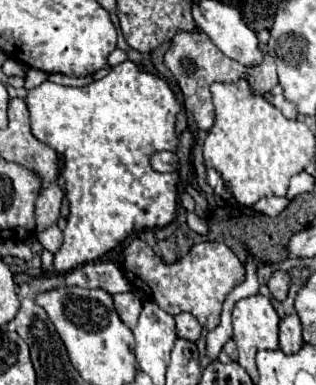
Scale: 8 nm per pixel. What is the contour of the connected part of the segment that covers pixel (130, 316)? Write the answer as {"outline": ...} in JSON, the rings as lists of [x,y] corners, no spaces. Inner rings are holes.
{"outline":[[[118,293],[114,295],[114,307],[122,319],[124,325],[128,325],[130,329],[134,329],[134,325],[138,323],[138,315],[142,311],[142,303],[134,293]]]}

